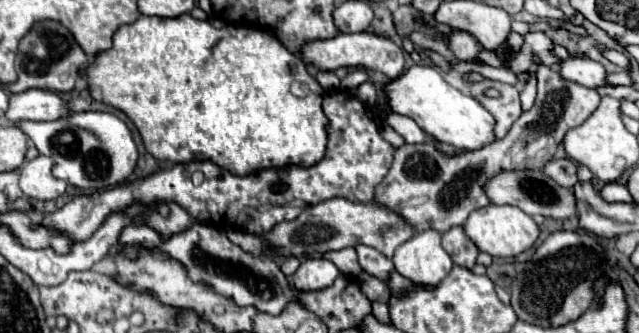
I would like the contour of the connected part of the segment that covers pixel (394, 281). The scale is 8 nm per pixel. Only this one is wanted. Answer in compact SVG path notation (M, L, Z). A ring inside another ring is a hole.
M394 271L394 273L390 275L388 287L392 289L392 293L400 293L402 289L408 289L408 287L416 287L416 283L410 283L410 279L404 279L402 275L398 275L398 273Z

